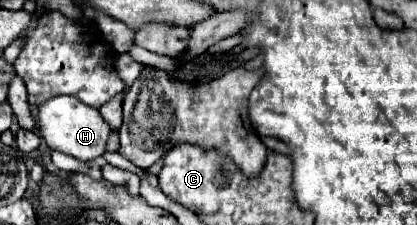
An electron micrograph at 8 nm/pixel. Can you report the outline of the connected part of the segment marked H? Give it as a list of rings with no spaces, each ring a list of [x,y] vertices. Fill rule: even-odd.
[[[56,96],[54,100],[44,102],[38,110],[38,128],[40,136],[52,150],[60,150],[82,162],[102,156],[106,152],[106,142],[112,132],[96,108],[82,104],[74,96]]]

